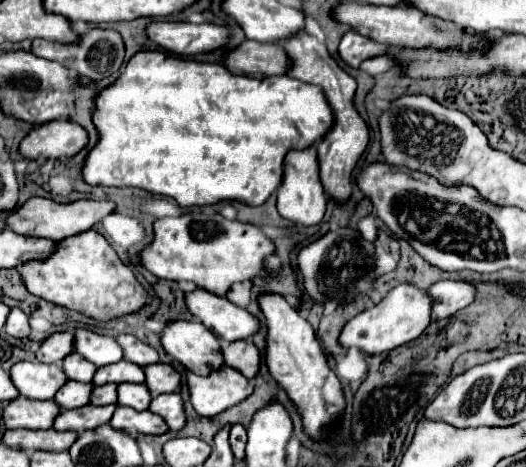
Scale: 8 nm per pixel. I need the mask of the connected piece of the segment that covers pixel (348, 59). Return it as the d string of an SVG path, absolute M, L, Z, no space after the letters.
M347 31L339 41L339 57L351 67L359 67L361 61L383 53L385 53L385 45L377 45L371 39L357 35L355 31Z

